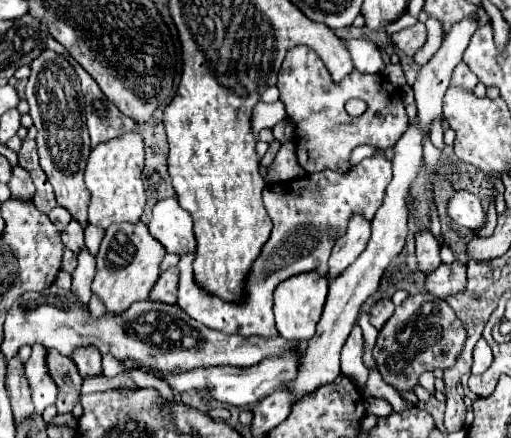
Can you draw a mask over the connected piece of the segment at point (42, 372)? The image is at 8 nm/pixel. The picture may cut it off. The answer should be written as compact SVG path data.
M35 344L31 358L25 362L25 374L31 386L31 398L37 414L41 414L47 406L55 404L55 398L57 398L57 386L49 376L45 358L47 358L47 348L41 344Z

